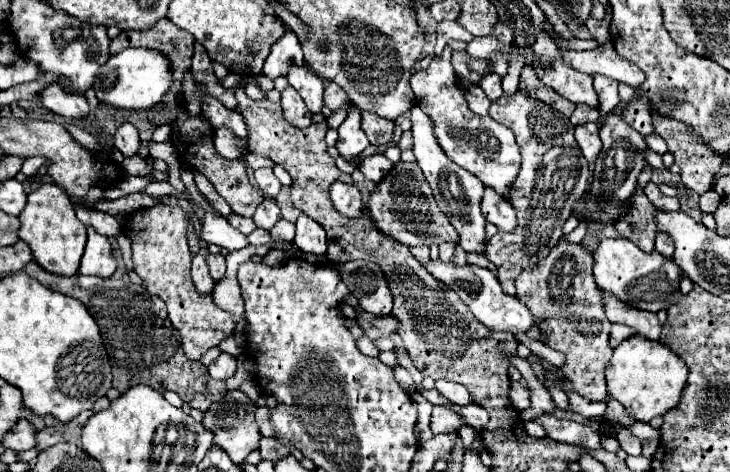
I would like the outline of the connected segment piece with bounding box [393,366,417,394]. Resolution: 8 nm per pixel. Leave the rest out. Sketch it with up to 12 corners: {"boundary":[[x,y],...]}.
{"boundary":[[395,366],[395,378],[397,382],[415,394],[415,382],[411,374],[401,368]]}

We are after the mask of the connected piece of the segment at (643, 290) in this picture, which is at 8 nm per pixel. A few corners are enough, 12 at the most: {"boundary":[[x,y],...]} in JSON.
{"boundary":[[623,238],[593,250],[595,284],[649,312],[681,298],[679,266]]}

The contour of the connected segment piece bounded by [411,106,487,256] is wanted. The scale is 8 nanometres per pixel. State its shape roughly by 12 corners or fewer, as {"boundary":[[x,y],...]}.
{"boundary":[[411,108],[413,152],[465,252],[485,256],[483,184]]}

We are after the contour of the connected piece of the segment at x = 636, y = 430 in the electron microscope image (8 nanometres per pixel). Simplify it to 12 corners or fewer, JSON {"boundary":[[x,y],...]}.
{"boundary":[[635,422],[629,426],[635,438],[655,438],[659,430],[651,428],[649,424]]}

